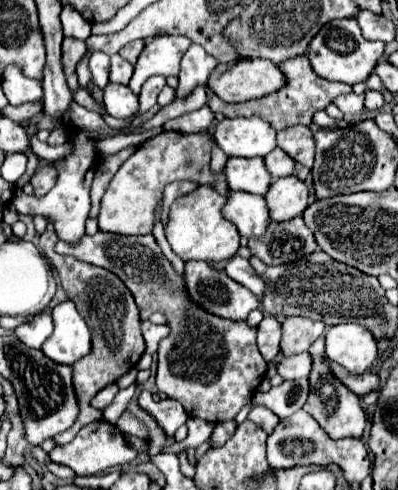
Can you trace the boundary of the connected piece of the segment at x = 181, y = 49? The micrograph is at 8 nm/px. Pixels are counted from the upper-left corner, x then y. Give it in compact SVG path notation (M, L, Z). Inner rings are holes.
M160 36L146 44L142 56L134 66L134 76L130 80L130 88L134 94L140 94L142 84L154 76L178 76L180 72L180 58L190 46L186 36Z

